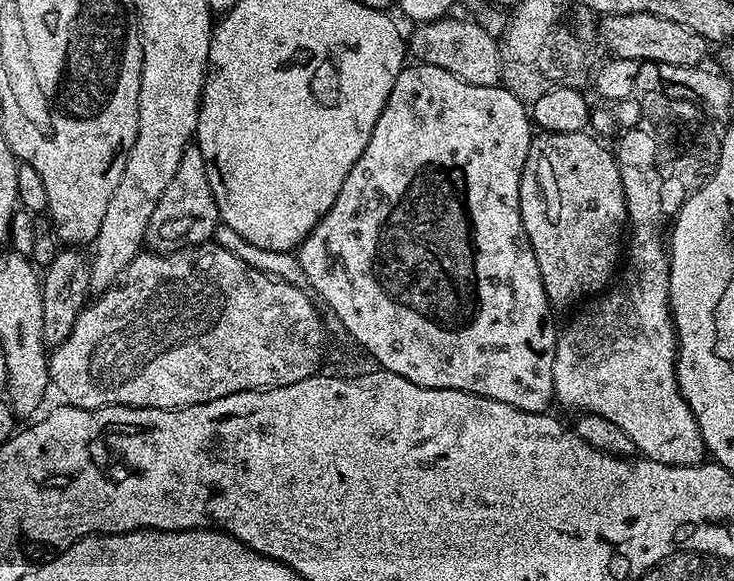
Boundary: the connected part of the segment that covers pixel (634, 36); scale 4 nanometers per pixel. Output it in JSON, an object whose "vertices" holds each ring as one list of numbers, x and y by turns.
{"vertices":[[639,12,638,14,622,14,621,16,604,16,599,21,600,38,603,47,609,48,609,53,615,54,621,60,649,60,655,64,677,64,694,68,705,63,708,56,709,41,703,36,690,30,686,26,678,26,678,22,670,22,670,18,655,16,649,12]]}

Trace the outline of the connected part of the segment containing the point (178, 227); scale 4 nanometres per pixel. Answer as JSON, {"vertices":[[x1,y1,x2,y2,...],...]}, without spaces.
{"vertices":[[189,146,184,149,174,178,170,178,170,186,162,190,162,198,158,198,158,206,154,206,154,214,150,214,147,247,153,252,177,252,193,248,195,244,207,244,215,237,219,224,218,206,206,178,206,158,202,158,199,146]]}

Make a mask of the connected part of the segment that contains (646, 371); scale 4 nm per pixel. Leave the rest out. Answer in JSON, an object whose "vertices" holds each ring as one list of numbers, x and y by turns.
{"vertices":[[652,175,648,182,645,184,635,184,634,182,624,181,624,197,626,198,626,206,628,207,628,224,630,225,630,236,632,232,632,241,627,241,626,244,626,255,622,260,622,267,618,272,618,279,609,287,607,290,599,293,589,303,587,306,589,308,581,307,576,317,573,318,572,321,569,322,568,325,563,325,562,331,557,335,556,338,556,353,554,354,554,370,552,371,552,391,554,393,555,399,557,401,561,400,562,403,565,404,568,408,577,408,575,411,577,413,583,414,585,412,593,412,594,414,598,414,602,418,606,418,610,422,614,422,614,426,618,426,620,429,625,432,626,435,636,443,636,447,638,449,639,455,644,458,667,458,671,463,677,464,678,466,686,466,687,464,699,464,701,461,705,459,706,449,704,446,704,439,702,438,702,434,698,430,698,422,694,418,694,414,690,410,690,406,686,402,686,398,682,398,682,394,680,393,680,387,678,386,678,382,676,381,676,328,672,325,672,311,668,309,668,283,670,282,670,274,668,273,668,249,666,247,666,229,669,227,670,221,675,217,676,213,679,212,680,206,682,203,682,196,679,196,678,193,675,192,672,188,667,188,668,184,662,182,662,180,657,175]]}

